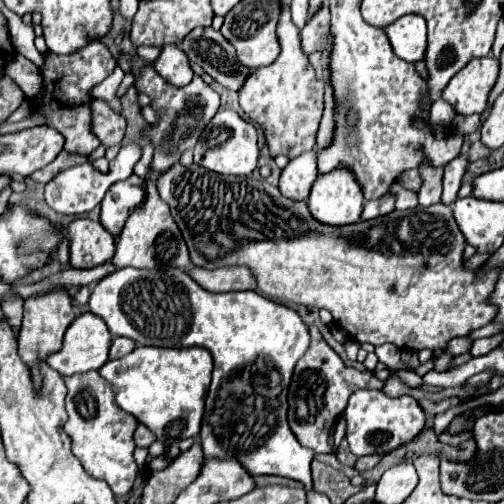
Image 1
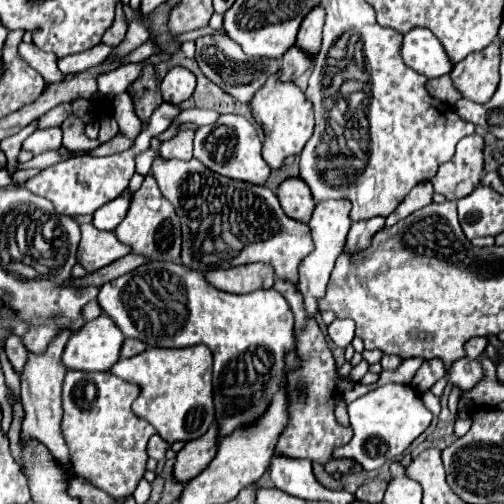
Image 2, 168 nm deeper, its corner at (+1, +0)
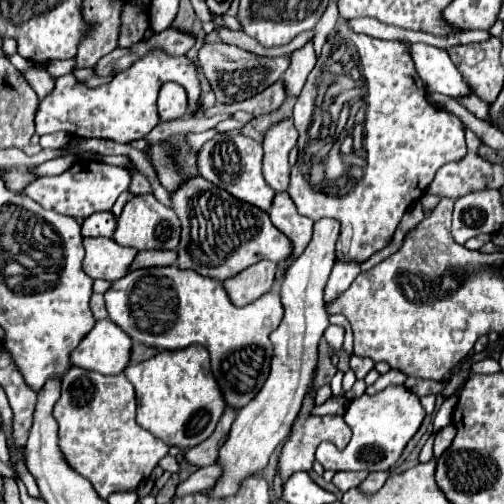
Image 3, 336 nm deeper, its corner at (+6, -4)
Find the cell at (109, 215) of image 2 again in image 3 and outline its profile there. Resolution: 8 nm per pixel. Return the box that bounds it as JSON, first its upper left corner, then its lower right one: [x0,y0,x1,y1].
[82,212,116,238]

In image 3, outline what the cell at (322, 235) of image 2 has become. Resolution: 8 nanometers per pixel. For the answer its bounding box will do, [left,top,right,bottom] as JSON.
[212,220,340,496]

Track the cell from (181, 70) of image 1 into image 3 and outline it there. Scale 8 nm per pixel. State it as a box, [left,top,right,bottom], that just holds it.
[158,82,186,122]

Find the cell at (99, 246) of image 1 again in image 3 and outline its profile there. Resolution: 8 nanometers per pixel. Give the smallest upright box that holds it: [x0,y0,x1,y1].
[84,238,138,282]

